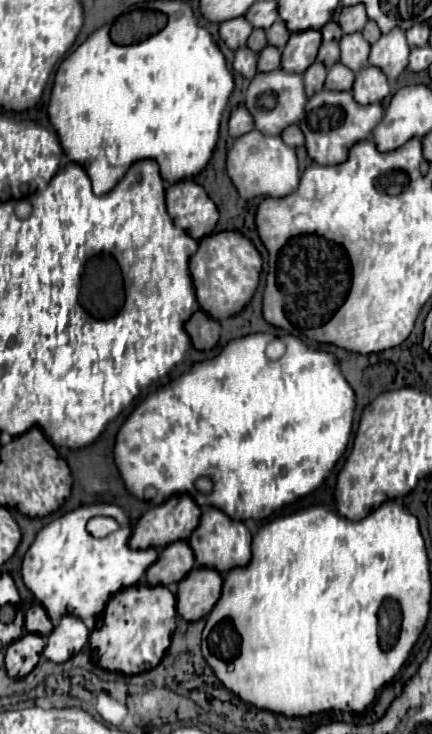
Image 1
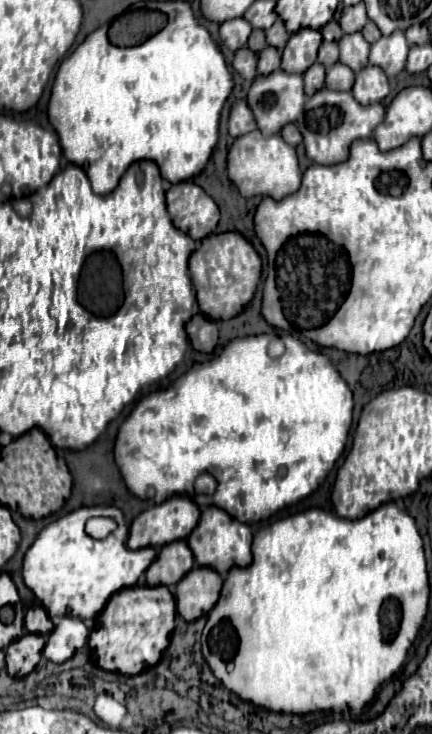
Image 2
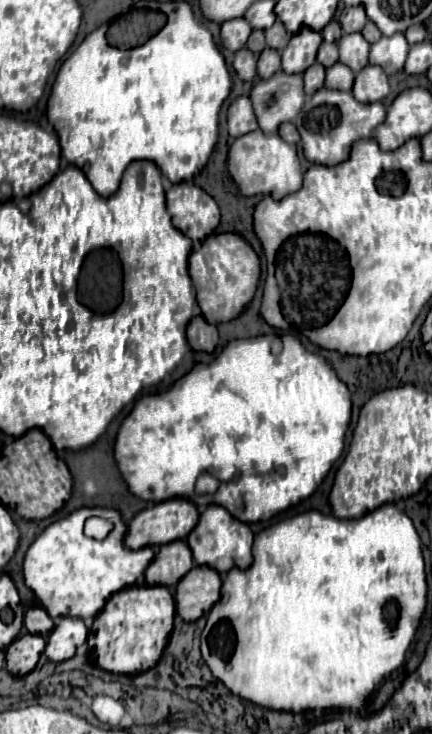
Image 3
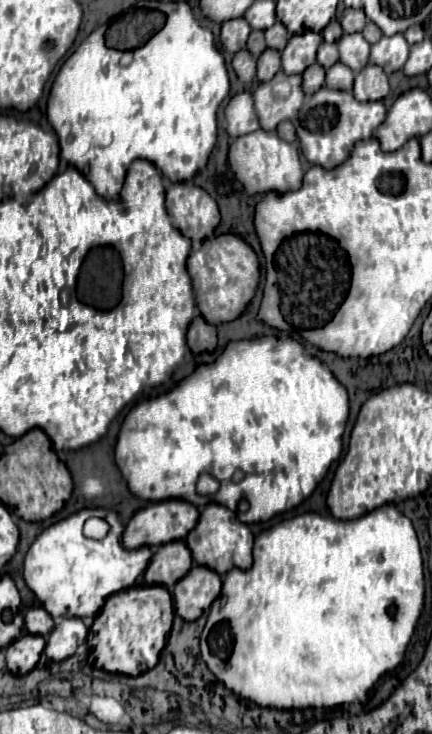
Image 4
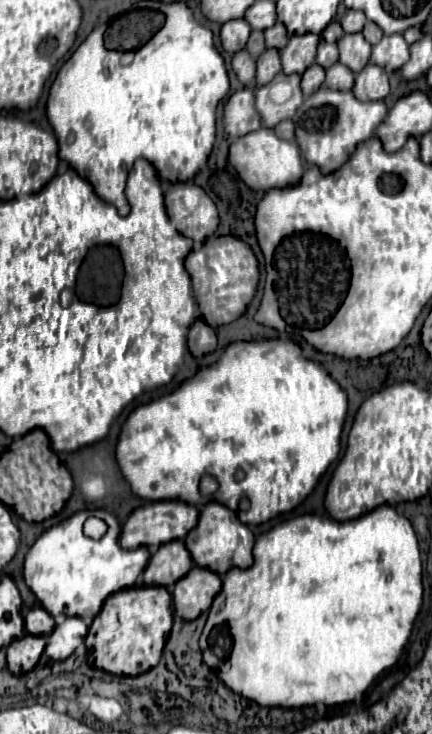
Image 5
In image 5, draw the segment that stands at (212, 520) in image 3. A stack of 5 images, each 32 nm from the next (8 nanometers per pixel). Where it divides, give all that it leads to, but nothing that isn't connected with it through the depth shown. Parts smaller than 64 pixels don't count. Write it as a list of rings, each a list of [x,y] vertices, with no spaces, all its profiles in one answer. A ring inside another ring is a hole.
[[[208,502],[204,510],[200,512],[200,522],[194,530],[188,532],[184,538],[184,544],[194,560],[196,566],[200,568],[210,568],[216,574],[228,572],[228,568],[250,568],[252,564],[252,546],[254,546],[254,534],[246,524],[234,516],[230,508],[226,508],[220,502]]]

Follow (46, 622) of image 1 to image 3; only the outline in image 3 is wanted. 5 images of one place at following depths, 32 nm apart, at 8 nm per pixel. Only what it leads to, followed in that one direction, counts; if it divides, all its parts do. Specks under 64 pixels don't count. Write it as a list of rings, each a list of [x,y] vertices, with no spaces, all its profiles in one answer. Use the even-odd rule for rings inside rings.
[[[36,606],[36,608],[30,608],[30,610],[26,612],[26,616],[24,616],[24,626],[26,626],[26,630],[28,630],[30,634],[40,634],[40,636],[46,638],[46,636],[52,632],[54,622],[52,622],[52,618],[48,616],[48,612],[46,612],[44,608]]]

